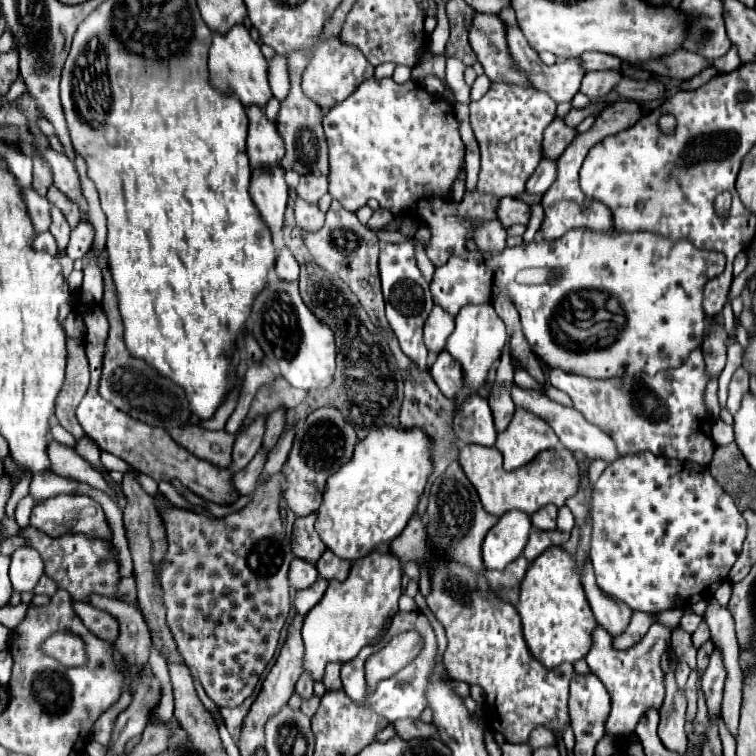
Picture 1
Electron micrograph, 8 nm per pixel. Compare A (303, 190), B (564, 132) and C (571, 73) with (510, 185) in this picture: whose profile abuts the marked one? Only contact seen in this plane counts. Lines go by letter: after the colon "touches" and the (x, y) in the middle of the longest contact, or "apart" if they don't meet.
A: apart
B: touches (542, 136)
C: touches (542, 93)

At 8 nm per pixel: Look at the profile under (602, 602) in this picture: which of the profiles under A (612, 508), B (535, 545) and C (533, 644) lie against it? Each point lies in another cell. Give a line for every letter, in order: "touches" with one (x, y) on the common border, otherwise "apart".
A: touches (607, 594)
B: apart
C: touches (588, 602)

